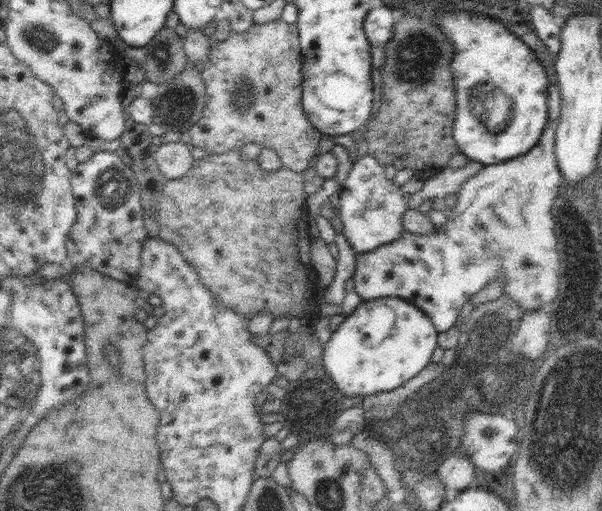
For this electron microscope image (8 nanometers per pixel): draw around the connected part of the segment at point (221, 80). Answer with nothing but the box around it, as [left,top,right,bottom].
[191,20,322,174]

